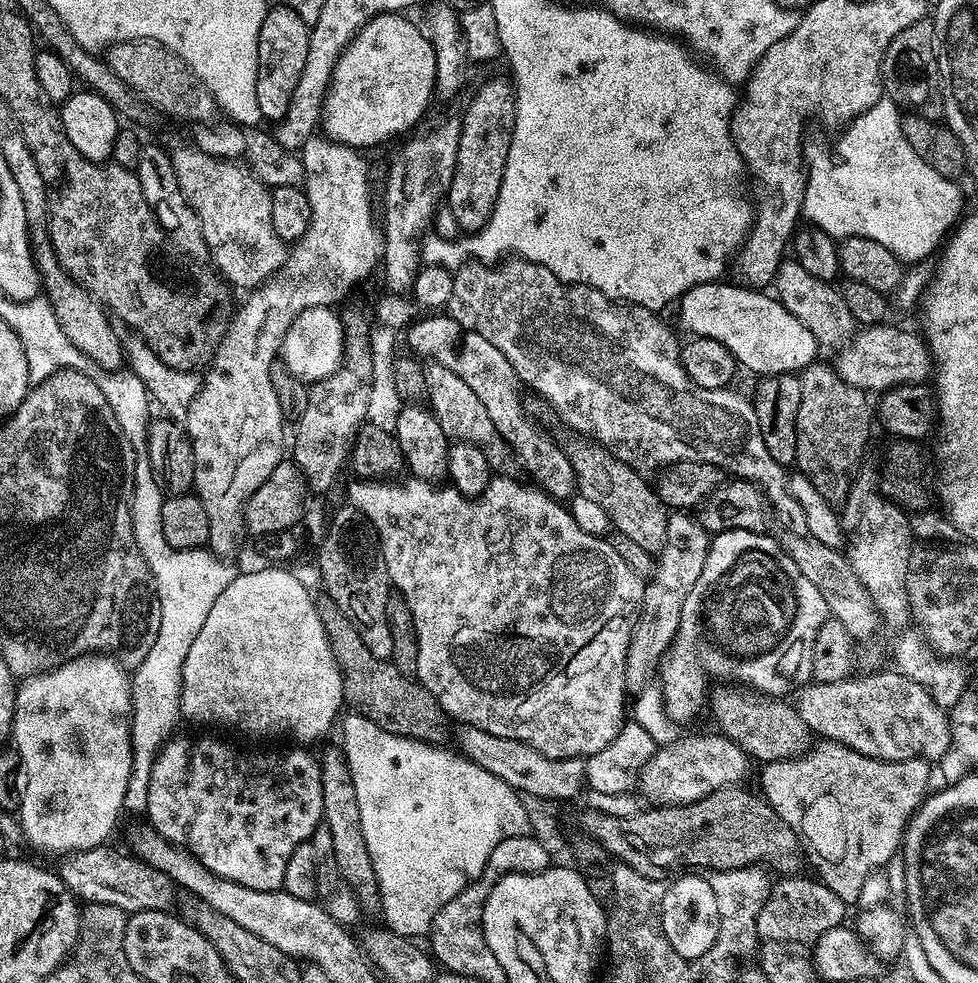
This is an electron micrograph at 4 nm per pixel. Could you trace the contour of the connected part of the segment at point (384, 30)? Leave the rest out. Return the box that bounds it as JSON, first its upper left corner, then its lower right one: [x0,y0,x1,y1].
[322,12,436,150]

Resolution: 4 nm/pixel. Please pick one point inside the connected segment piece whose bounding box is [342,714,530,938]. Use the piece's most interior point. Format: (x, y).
(431, 818)

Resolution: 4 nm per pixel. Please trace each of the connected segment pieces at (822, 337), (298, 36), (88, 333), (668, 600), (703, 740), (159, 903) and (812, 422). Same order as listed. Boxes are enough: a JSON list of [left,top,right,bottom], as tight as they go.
[[774,258,858,350],[256,6,310,122],[34,234,126,369],[623,510,710,695],[638,734,750,806],[54,847,174,914],[795,360,874,506]]

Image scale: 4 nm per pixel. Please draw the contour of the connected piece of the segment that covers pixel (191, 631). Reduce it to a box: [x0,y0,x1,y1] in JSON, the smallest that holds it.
[124,446,238,811]

